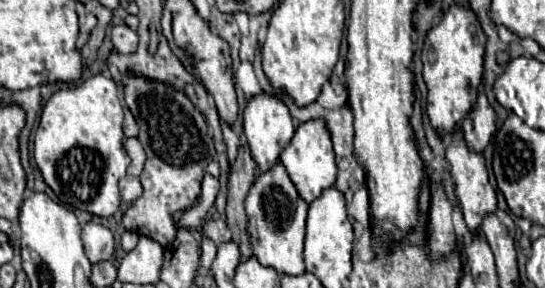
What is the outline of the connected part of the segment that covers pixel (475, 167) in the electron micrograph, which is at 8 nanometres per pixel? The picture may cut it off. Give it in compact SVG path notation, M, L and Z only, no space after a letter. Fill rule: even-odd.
M458 129L450 139L446 159L450 161L450 175L452 175L452 181L454 181L454 193L456 193L458 205L462 209L466 227L470 229L470 233L480 233L480 221L484 221L484 217L488 213L496 211L496 193L494 193L492 185L488 183L484 157L478 155L478 153L468 151L468 147L466 147L466 143L462 139L462 131Z

